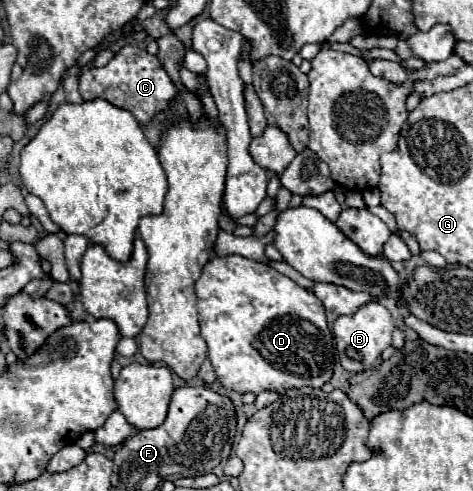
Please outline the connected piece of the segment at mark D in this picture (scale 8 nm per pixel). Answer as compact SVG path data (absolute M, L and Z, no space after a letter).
M215 256L211 258L201 272L201 278L195 282L197 288L197 312L199 312L199 326L201 326L201 336L207 342L209 348L209 360L213 364L213 370L217 374L217 380L227 388L227 390L235 390L235 392L253 392L253 394L261 394L265 390L277 392L277 394L285 394L289 388L321 388L325 382L331 380L333 376L333 364L335 364L335 348L333 348L333 336L331 330L327 326L327 318L325 318L325 306L323 302L319 302L319 298L311 292L305 290L301 286L297 286L291 278L279 274L277 270L273 270L267 264L243 258L243 256Z

